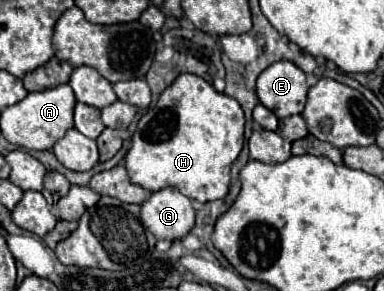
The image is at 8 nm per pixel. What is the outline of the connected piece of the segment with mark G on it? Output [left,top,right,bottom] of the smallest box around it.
[141,188,195,240]

